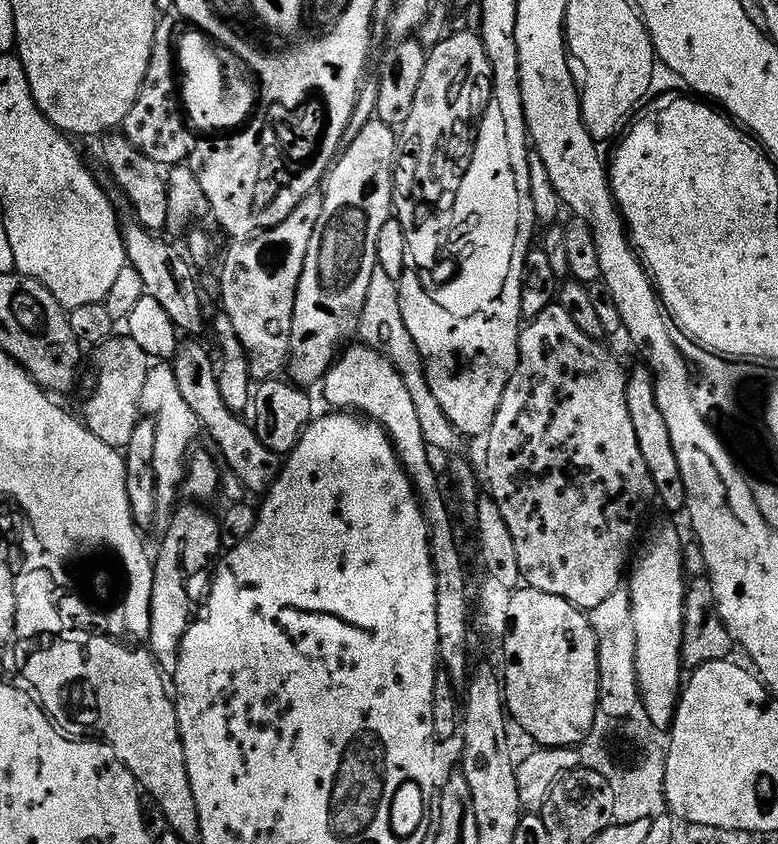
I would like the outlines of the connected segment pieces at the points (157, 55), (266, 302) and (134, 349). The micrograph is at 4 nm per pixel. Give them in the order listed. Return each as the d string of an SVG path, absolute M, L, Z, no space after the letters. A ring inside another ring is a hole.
M168 14L157 23L150 66L146 70L146 78L142 82L140 97L134 110L130 110L130 114L126 114L122 125L124 137L130 142L134 142L134 146L138 146L138 150L142 150L142 154L146 154L146 158L150 158L161 166L183 165L191 157L198 143L197 137L192 137L192 132L188 129L187 122L184 121L184 112L180 109L182 96L176 93L178 52L174 47L174 37L177 35L175 19L177 20L175 15Z
M317 190L306 194L302 202L288 218L278 226L267 228L259 236L250 240L233 243L228 257L224 260L224 269L220 272L220 284L224 287L223 315L234 322L234 334L238 334L238 342L242 342L242 350L246 350L246 358L250 366L253 381L263 382L279 377L285 371L292 351L292 319L294 318L294 302L298 282L302 278L302 266L306 262L306 254L310 250L310 238L314 238L314 226L318 226L318 218L322 218L323 191Z
M127 334L113 335L111 340L95 345L91 352L92 368L96 371L96 385L93 386L92 393L89 394L88 401L84 404L82 423L88 427L90 434L94 434L94 438L106 442L106 446L123 450L126 446L130 446L134 426L138 426L138 422L142 419L140 399L142 398L142 390L146 387L150 357L146 354L146 350L142 350L142 346L138 346L138 342L134 342L132 337Z

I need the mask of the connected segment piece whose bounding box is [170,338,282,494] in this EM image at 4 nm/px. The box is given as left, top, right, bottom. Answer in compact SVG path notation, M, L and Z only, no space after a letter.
M188 338L185 341L185 344L183 341L177 347L176 354L170 361L174 370L174 378L178 378L178 390L182 394L182 399L186 401L186 406L190 406L190 410L194 410L206 436L216 443L223 467L229 472L238 474L238 482L242 482L242 486L249 493L267 494L280 476L281 453L267 448L262 438L258 438L255 427L249 421L247 424L237 412L230 410L230 406L226 406L226 401L223 400L222 393L218 390L216 361L213 353L211 351L208 353L200 345L199 339Z

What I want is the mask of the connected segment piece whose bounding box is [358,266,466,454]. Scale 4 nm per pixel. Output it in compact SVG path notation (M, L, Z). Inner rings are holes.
M379 266L374 274L370 274L370 286L366 290L366 306L362 306L358 336L368 347L381 352L396 367L398 374L402 374L402 382L406 382L406 390L410 390L410 398L414 398L414 410L418 414L418 422L422 425L422 434L428 446L438 446L438 450L449 454L463 453L460 451L466 444L466 437L455 428L450 418L446 418L446 410L442 410L438 398L434 398L434 390L430 390L430 382L424 373L424 360L414 338L410 338L410 330L406 330L406 322L402 322L398 280L390 277Z

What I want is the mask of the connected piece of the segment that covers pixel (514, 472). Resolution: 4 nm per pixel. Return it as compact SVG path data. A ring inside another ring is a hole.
M554 302L546 310L542 310L542 314L527 321L520 334L520 357L516 363L516 369L502 394L498 414L486 437L486 443L488 443L486 488L492 500L498 502L498 510L502 510L502 518L506 518L506 527L514 538L523 583L534 590L542 590L546 594L566 598L566 602L570 602L575 608L581 610L591 610L602 606L602 602L606 602L606 598L610 598L610 594L614 594L621 587L626 576L626 569L630 564L630 557L633 555L632 543L635 542L636 535L640 532L640 523L643 522L648 507L654 504L656 495L656 487L650 478L650 470L646 470L642 450L638 450L638 434L634 434L634 422L630 422L630 406L626 402L628 376L620 369L619 362L600 343L597 337L586 335L571 320L570 314L562 310L559 302Z

